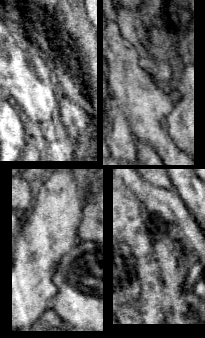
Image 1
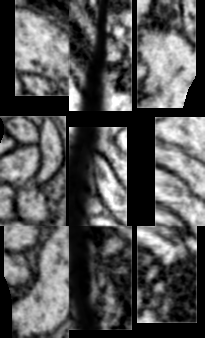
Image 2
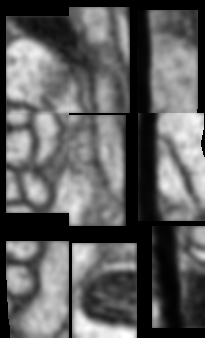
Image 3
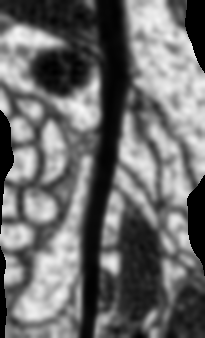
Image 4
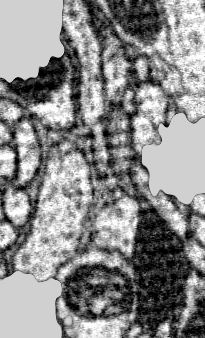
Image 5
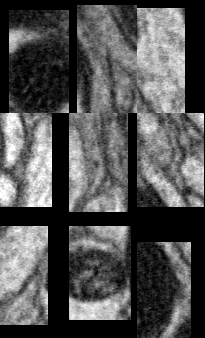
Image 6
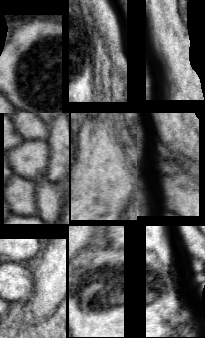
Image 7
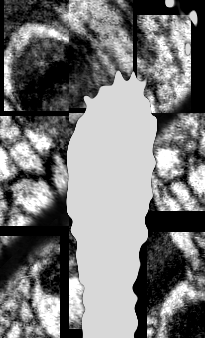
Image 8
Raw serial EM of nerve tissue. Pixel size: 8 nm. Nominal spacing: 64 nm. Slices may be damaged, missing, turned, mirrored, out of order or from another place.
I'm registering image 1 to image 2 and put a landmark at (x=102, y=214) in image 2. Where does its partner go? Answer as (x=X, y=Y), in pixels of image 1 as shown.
(x=165, y=187)

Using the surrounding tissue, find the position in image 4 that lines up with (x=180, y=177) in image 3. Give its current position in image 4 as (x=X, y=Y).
(x=186, y=177)

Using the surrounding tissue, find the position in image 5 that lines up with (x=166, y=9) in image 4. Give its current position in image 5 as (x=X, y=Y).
(x=201, y=11)

